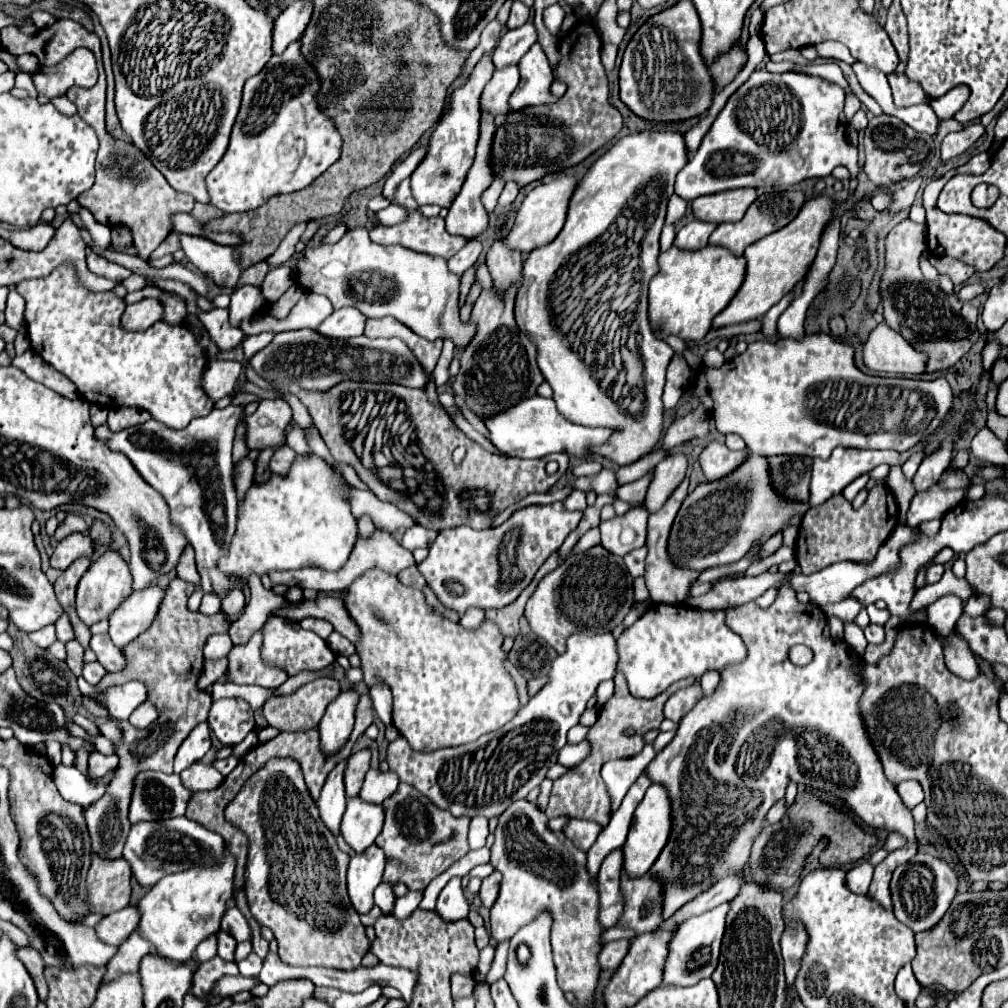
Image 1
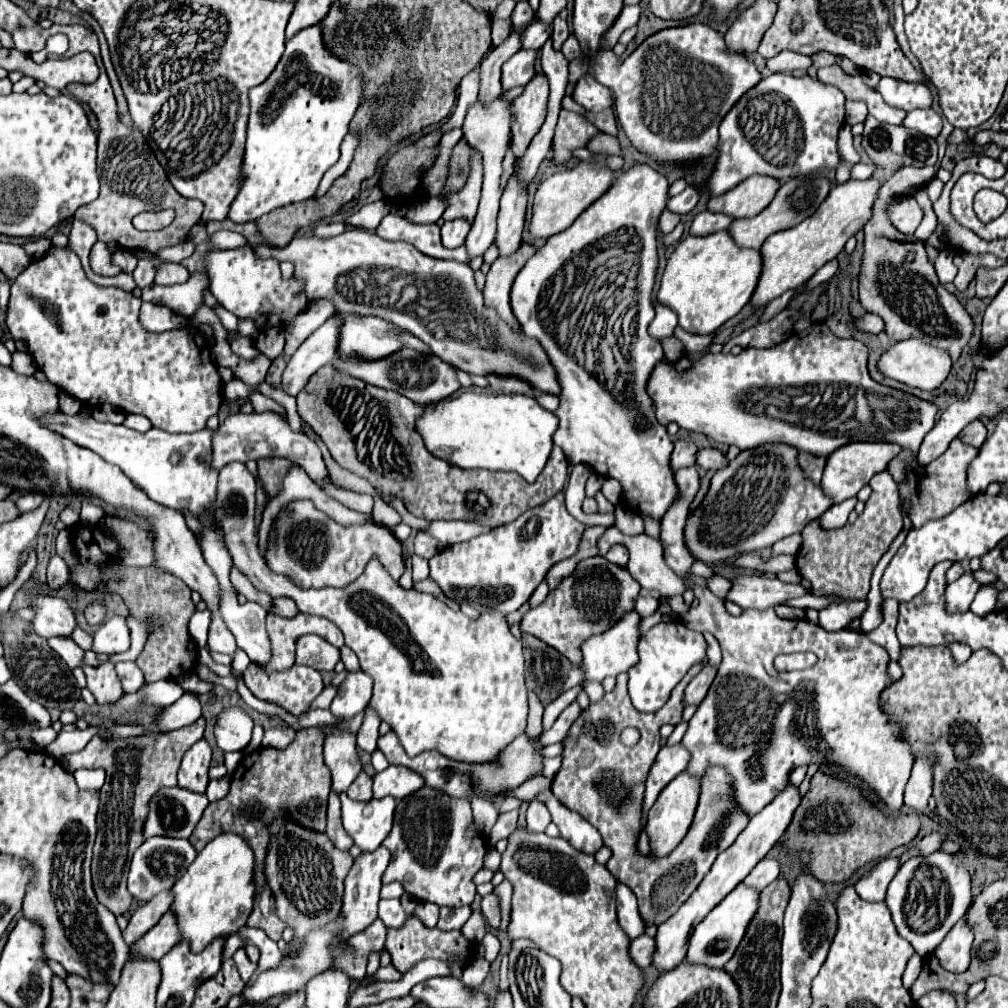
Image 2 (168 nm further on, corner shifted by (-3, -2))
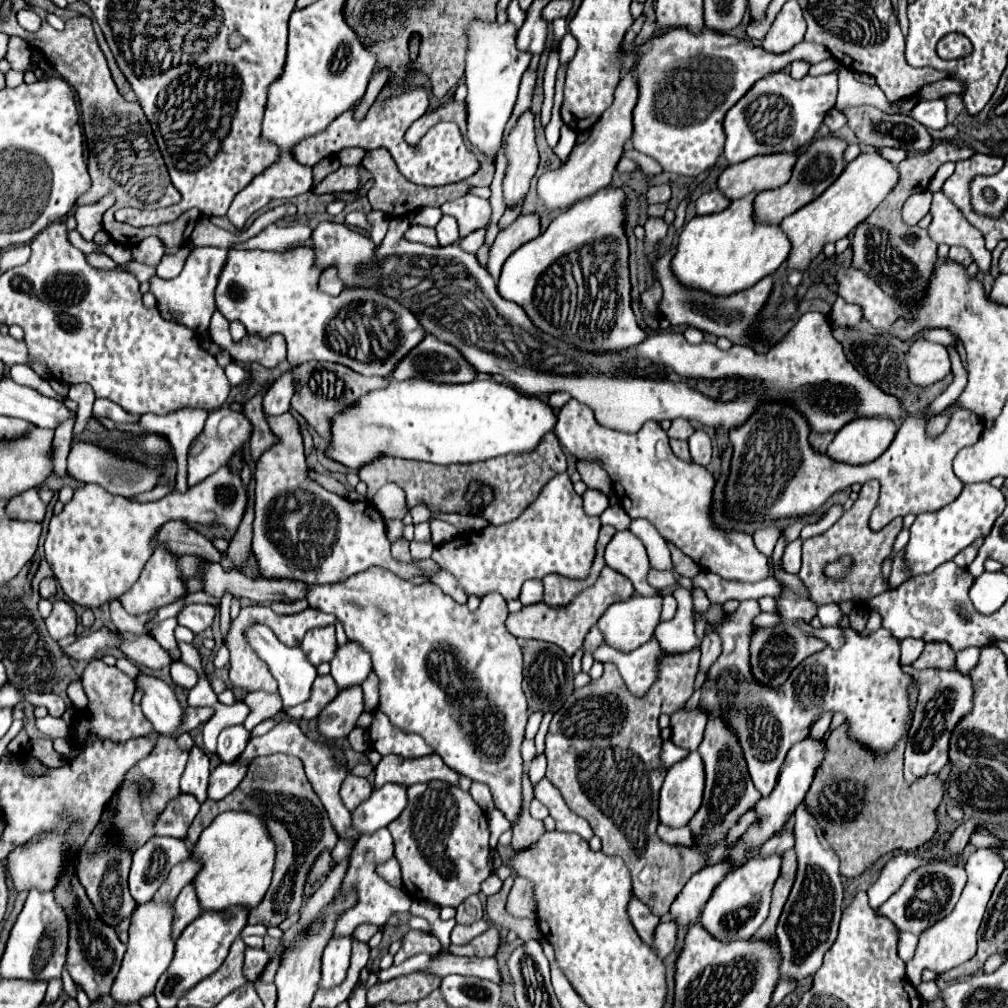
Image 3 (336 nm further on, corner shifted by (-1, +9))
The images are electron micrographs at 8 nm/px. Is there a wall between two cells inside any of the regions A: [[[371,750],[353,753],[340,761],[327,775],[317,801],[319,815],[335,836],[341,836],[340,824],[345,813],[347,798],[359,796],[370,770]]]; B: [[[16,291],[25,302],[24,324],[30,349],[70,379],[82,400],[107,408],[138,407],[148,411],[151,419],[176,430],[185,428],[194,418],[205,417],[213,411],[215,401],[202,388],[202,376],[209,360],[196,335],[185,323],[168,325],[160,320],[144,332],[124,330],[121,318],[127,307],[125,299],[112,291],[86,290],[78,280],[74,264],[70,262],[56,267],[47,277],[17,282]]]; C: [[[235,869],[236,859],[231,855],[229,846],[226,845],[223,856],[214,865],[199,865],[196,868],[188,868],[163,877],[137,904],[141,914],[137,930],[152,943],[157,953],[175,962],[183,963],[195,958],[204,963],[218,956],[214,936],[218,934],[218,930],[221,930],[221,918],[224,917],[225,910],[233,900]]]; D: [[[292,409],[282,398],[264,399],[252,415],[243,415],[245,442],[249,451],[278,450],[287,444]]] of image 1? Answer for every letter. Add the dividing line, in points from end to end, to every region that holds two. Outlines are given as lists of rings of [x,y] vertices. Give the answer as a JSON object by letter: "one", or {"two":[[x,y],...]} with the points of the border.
{"A":{"two":[[347,760],[343,775],[344,792],[347,797]]},"B":"one","C":{"two":[[213,937],[211,935],[206,937],[196,947],[194,951],[195,957]]},"D":"one"}

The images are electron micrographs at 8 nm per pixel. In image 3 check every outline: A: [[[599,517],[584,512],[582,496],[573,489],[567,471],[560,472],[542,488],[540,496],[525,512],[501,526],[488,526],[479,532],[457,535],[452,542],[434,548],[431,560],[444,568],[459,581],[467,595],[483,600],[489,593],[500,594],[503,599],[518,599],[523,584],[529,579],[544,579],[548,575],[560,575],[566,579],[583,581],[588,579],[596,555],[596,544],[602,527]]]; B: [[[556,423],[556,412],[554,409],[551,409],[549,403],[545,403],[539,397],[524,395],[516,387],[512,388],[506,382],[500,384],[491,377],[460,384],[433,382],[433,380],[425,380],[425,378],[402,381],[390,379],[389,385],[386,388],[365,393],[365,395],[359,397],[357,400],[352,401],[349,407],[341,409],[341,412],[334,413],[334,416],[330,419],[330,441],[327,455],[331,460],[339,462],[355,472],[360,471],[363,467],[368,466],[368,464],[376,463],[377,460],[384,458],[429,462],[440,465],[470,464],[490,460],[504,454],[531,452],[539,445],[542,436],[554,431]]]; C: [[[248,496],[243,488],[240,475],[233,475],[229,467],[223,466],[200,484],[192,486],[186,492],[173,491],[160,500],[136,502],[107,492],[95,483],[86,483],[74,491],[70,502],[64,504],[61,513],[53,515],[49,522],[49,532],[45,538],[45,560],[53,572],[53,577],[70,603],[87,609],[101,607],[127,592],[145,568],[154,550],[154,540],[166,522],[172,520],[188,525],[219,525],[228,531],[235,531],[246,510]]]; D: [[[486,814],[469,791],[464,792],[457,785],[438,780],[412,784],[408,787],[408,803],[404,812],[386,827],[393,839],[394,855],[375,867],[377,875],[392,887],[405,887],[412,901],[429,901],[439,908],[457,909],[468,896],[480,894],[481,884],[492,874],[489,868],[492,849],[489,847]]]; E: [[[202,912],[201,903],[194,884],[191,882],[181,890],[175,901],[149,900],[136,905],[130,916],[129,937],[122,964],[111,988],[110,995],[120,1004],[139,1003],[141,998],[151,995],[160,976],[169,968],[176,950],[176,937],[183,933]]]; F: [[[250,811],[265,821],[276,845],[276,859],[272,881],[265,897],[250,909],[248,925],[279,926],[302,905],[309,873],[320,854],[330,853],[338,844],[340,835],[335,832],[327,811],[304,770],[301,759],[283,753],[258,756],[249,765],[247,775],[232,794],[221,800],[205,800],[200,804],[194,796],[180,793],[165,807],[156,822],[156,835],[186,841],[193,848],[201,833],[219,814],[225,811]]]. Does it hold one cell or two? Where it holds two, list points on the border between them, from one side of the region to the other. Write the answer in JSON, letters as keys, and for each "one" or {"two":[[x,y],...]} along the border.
{"A":"one","B":"one","C":"one","D":{"two":[[394,855],[399,865],[402,886]]},"E":{"two":[[174,901],[171,932],[175,937]]},"F":{"two":[[200,804],[197,813],[187,828],[186,840]]}}

